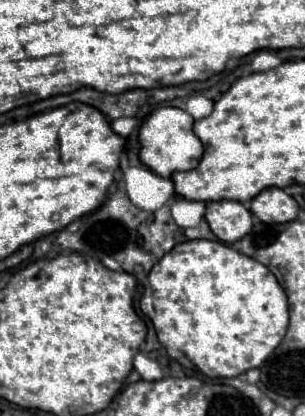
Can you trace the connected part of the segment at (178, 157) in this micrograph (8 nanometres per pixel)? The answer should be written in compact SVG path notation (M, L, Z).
M179 107L153 109L139 127L139 143L141 143L139 161L157 175L167 179L175 171L195 169L203 155L203 145L199 137L193 133L193 117Z

